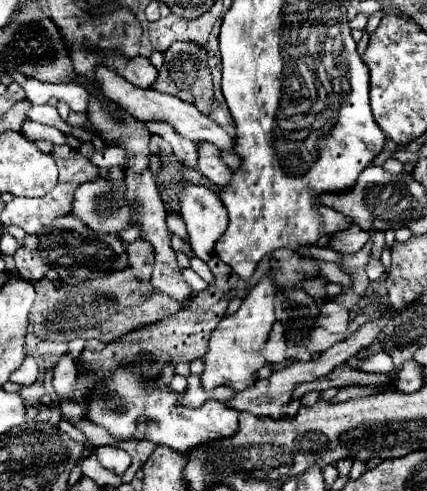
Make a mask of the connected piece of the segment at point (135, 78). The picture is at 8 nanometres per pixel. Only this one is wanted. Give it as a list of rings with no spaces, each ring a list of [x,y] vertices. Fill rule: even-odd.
[[[112,55],[112,59],[108,59],[108,63],[112,63],[112,67],[116,69],[118,75],[122,75],[126,81],[130,81],[132,85],[140,87],[140,89],[152,89],[156,77],[158,77],[158,71],[154,69],[154,65],[144,59],[144,57],[136,57],[132,61],[126,61],[126,59],[120,59],[120,55]]]

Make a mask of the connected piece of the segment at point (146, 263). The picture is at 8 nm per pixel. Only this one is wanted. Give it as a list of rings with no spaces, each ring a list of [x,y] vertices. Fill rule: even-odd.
[[[136,239],[126,247],[126,251],[128,251],[128,267],[134,271],[134,277],[138,281],[150,281],[154,261],[152,247],[144,239]]]

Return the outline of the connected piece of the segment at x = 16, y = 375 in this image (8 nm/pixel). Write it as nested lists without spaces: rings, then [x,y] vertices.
[[[26,357],[24,363],[20,365],[20,369],[14,371],[10,377],[10,381],[18,383],[18,385],[32,385],[36,379],[38,379],[38,365],[32,357]]]

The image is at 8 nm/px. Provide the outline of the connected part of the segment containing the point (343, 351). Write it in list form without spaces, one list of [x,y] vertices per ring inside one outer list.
[[[384,315],[380,317],[378,321],[370,321],[370,323],[364,323],[354,335],[350,335],[346,341],[340,341],[336,343],[334,347],[330,347],[328,351],[324,351],[318,359],[312,359],[308,363],[302,363],[302,361],[296,361],[296,363],[290,363],[282,369],[276,369],[270,379],[258,379],[258,383],[246,391],[240,391],[236,393],[228,403],[226,407],[230,409],[236,409],[236,411],[248,411],[256,417],[272,417],[272,419],[278,419],[280,415],[286,413],[286,405],[292,401],[292,391],[300,385],[300,383],[306,383],[306,381],[314,381],[318,377],[324,377],[328,375],[336,365],[342,365],[346,363],[350,357],[354,357],[360,349],[368,347],[372,341],[376,341],[378,333],[384,329],[384,325],[392,319],[392,315]]]

